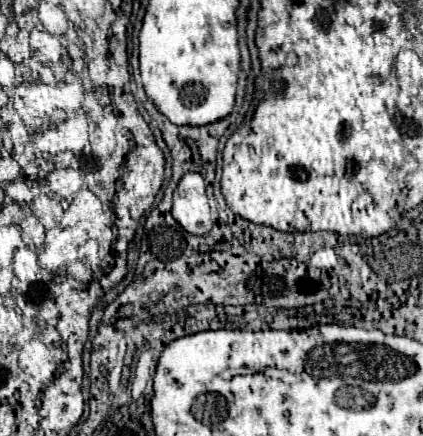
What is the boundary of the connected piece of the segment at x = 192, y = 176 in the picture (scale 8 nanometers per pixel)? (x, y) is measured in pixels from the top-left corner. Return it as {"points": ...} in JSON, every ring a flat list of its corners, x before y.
{"points":[[188,173,178,183,172,217,192,235,206,235,212,229,210,205,200,173]]}

